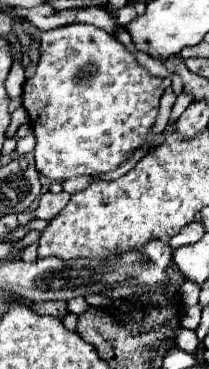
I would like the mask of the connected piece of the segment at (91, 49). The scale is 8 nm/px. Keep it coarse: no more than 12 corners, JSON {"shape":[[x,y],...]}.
{"shape":[[40,30],[22,106],[64,182],[142,148],[160,78],[110,32]]}

